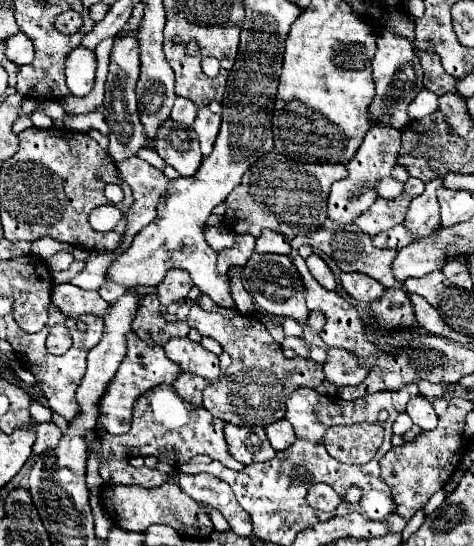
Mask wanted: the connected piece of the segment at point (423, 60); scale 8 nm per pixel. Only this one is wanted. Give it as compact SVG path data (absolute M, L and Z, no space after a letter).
M414 49L418 59L420 59L420 65L424 69L424 87L430 89L432 93L456 93L454 85L458 83L456 77L450 77L444 69L442 69L442 63L438 61L438 55L434 53L434 49Z

